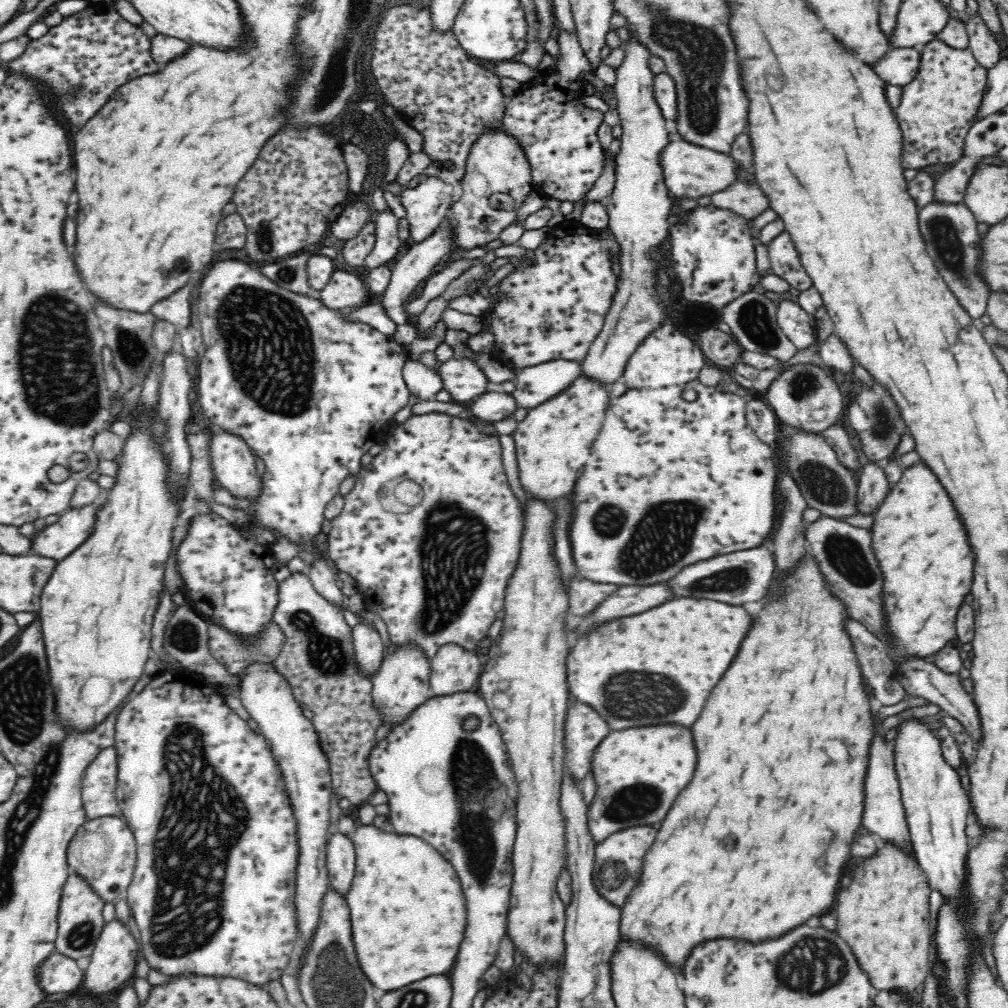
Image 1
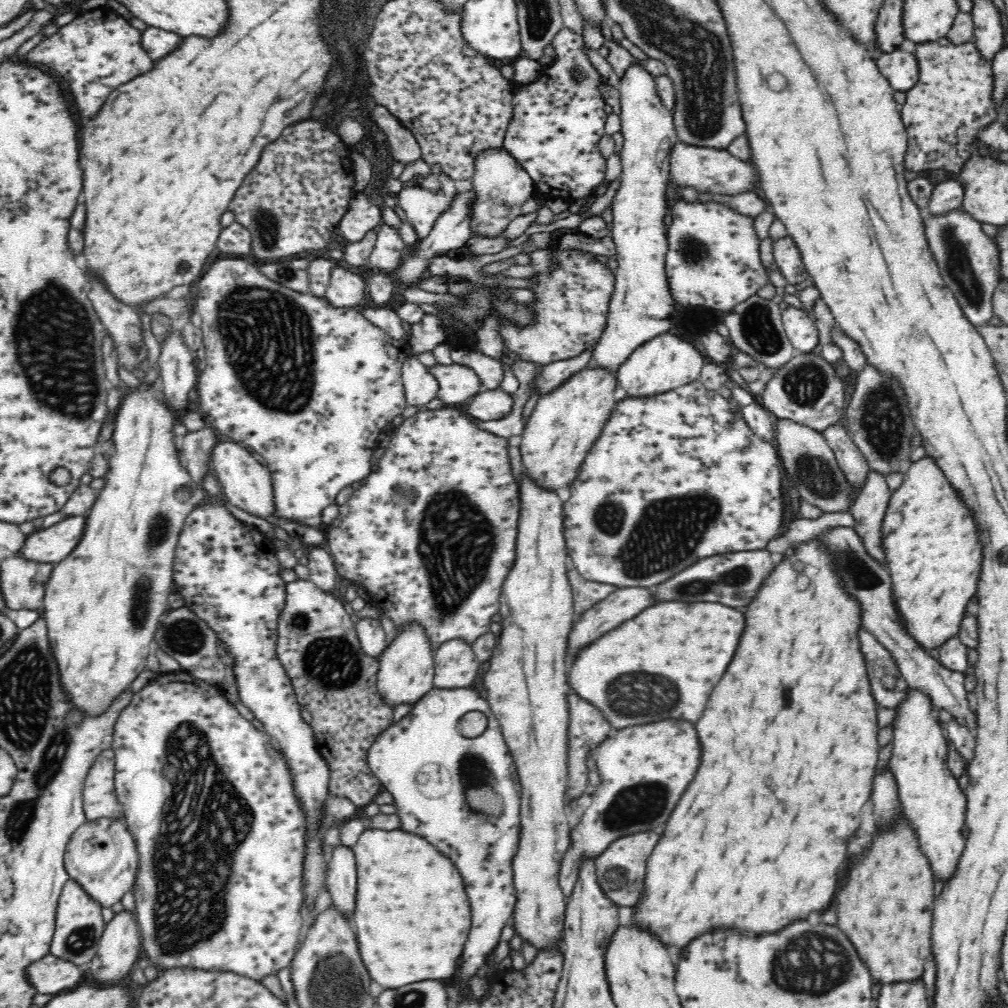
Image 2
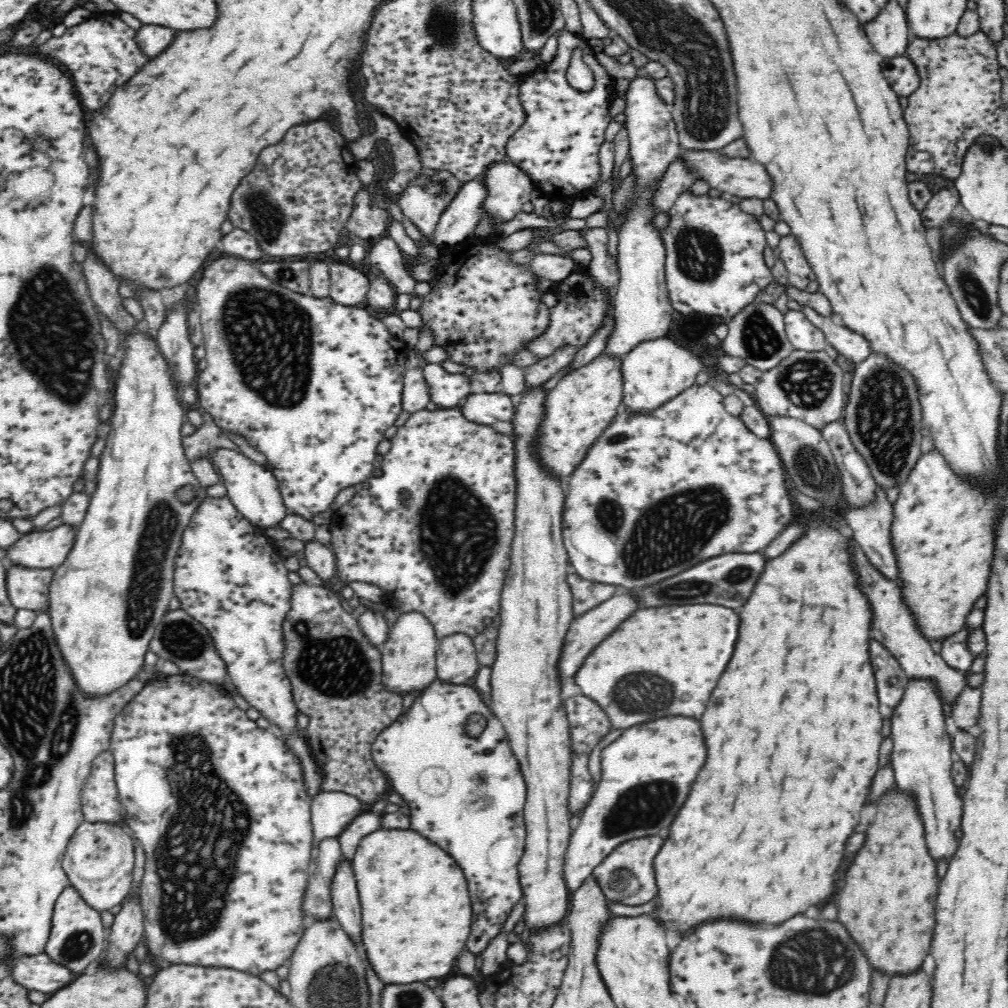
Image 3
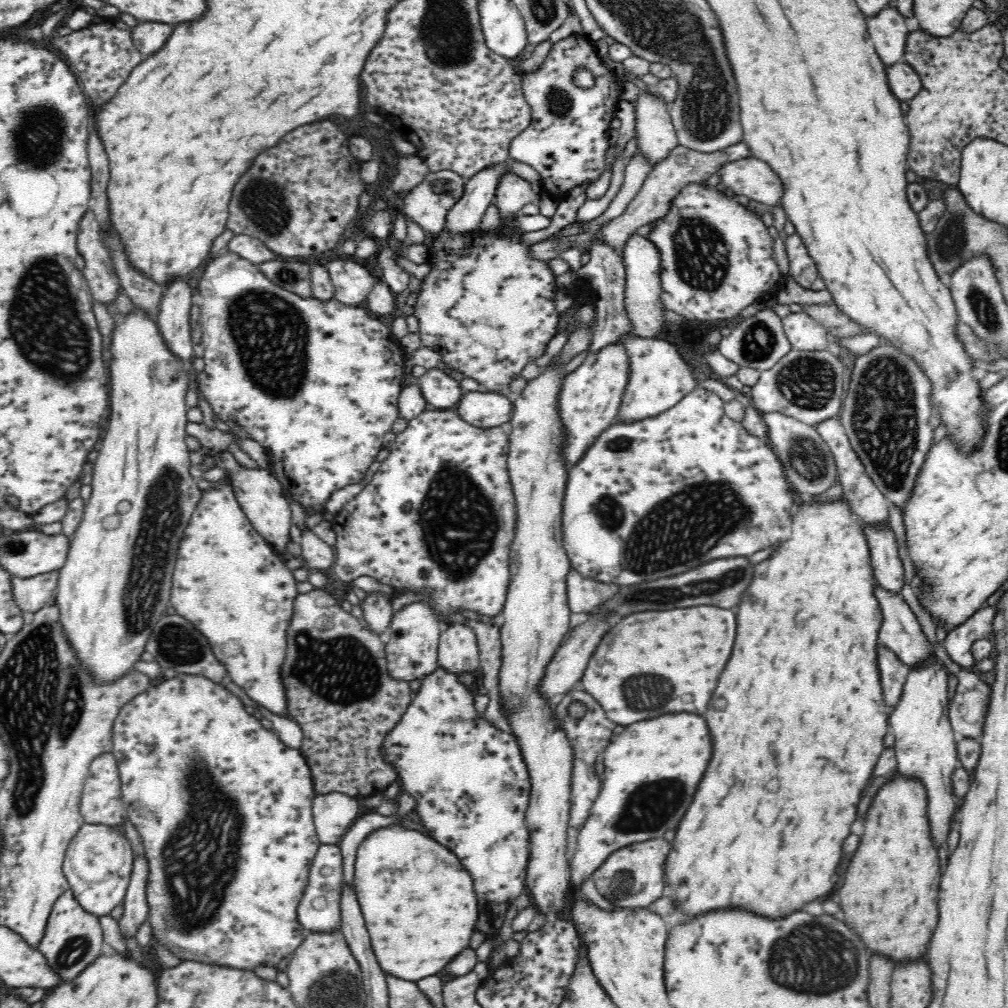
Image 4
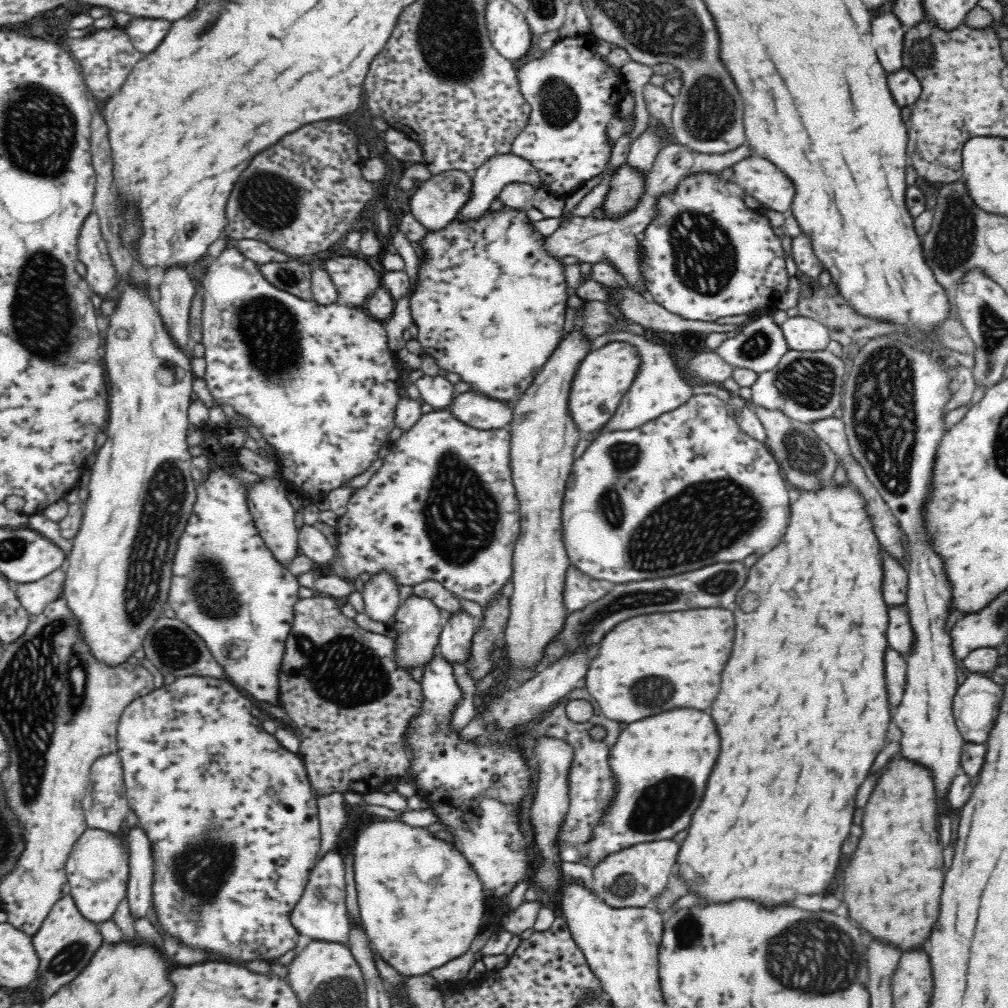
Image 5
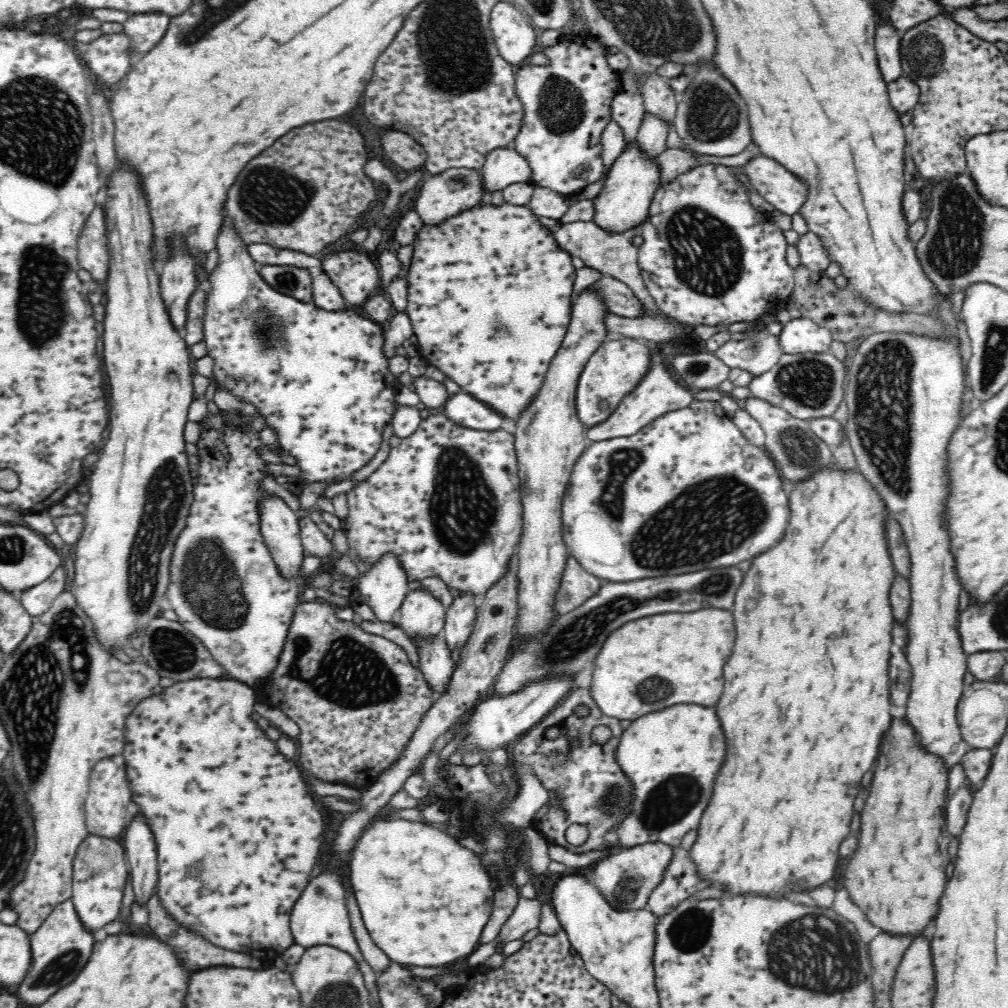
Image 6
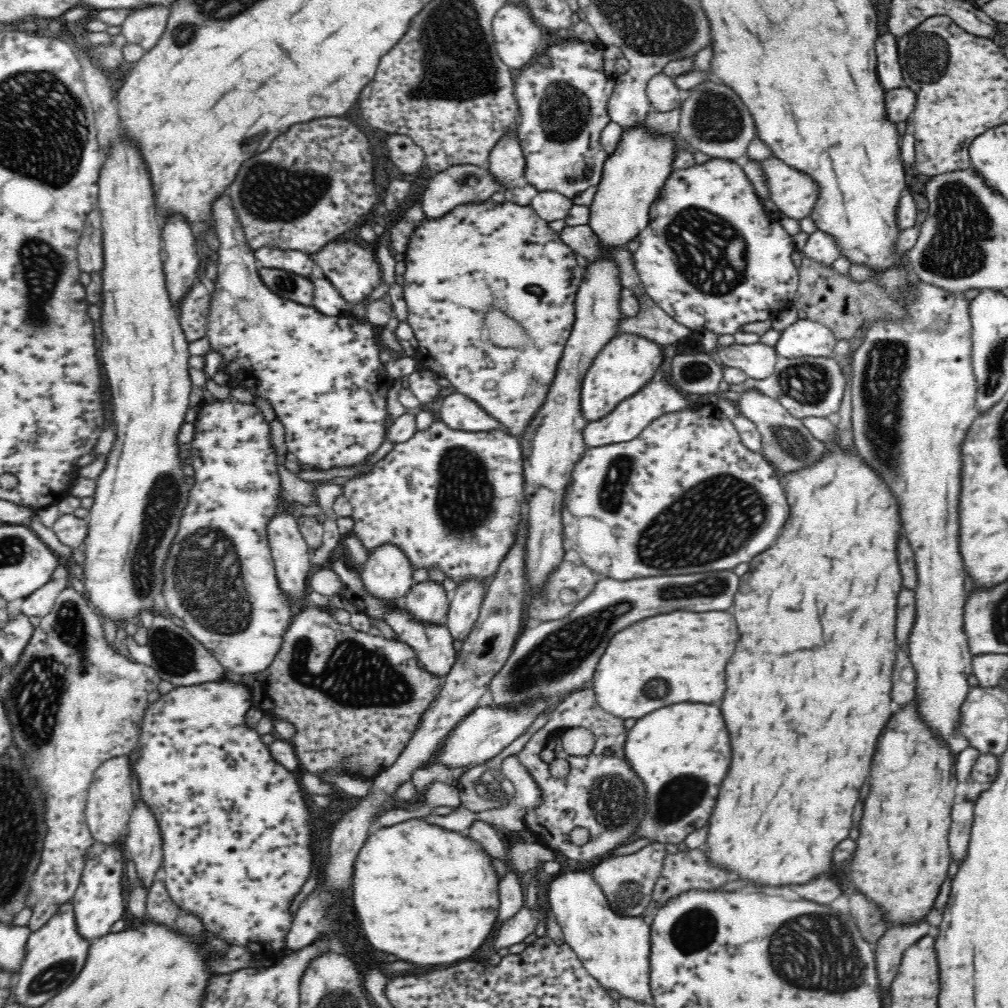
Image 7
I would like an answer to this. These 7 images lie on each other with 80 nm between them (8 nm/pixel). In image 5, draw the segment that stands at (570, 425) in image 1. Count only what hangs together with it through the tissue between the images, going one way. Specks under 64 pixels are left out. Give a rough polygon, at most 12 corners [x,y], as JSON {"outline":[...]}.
{"outline":[[613,341],[588,353],[569,407],[582,432],[612,418],[640,368]]}

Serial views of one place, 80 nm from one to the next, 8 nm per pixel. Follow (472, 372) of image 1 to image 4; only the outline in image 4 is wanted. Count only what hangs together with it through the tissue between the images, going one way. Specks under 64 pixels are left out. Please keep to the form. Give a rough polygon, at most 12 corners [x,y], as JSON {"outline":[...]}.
{"outline":[[437,369],[413,378],[436,410],[464,396],[459,382]]}

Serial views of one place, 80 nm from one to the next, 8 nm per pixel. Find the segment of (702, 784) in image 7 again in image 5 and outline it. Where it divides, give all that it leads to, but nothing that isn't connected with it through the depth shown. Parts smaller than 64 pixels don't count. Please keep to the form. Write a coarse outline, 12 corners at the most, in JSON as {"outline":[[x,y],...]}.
{"outline":[[708,712],[635,720],[594,867],[690,826],[720,752]]}

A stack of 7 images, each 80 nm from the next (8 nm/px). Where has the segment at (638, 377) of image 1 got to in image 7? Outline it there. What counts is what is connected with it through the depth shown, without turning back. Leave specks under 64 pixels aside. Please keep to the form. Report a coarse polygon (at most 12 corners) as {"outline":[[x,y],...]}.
{"outline":[[658,373],[600,420],[586,448],[635,439],[655,418],[694,405]]}

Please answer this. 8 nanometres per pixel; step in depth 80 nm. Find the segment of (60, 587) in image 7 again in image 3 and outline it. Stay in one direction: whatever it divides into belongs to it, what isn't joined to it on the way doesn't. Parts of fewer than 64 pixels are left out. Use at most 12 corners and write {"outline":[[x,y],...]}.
{"outline":[[8,567],[12,606],[47,610],[55,569]]}

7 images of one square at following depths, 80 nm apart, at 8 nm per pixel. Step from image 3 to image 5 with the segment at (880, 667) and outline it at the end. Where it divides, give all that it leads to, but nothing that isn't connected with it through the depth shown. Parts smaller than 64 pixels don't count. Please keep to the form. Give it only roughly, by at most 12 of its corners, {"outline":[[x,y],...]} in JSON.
{"outline":[[888,647],[884,657],[888,700],[899,706],[907,662]]}

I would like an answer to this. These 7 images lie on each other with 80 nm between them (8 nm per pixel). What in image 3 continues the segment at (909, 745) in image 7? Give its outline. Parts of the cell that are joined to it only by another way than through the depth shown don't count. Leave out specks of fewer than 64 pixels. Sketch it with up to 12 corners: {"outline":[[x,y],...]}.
{"outline":[[880,797],[836,894],[886,974],[921,968],[937,862],[916,797]]}

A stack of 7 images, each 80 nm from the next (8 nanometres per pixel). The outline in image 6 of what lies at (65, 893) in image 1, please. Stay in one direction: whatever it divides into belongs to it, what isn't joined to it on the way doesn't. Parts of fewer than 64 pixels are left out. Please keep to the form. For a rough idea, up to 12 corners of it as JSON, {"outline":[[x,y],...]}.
{"outline":[[71,899],[29,935],[15,990],[39,1007],[80,974],[92,933]]}

